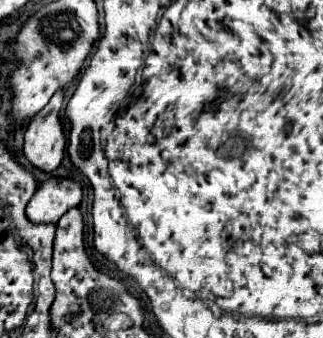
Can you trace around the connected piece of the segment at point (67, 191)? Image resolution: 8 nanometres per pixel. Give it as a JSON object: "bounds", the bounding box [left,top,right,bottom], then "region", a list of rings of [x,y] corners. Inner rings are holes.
{"bounds":[25,179,81,223],"region":[[[51,179],[37,187],[25,213],[31,223],[57,223],[81,201],[81,185],[75,181]]]}

